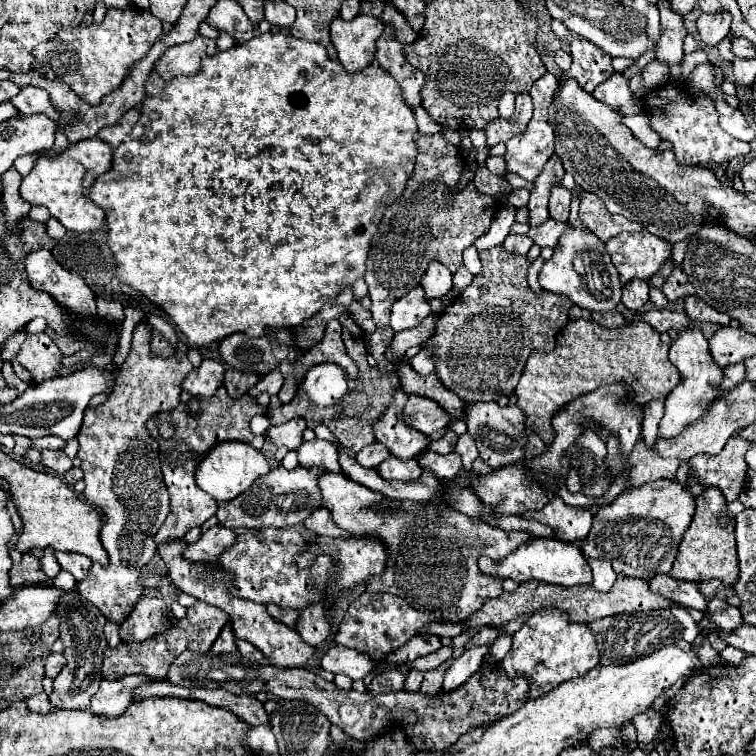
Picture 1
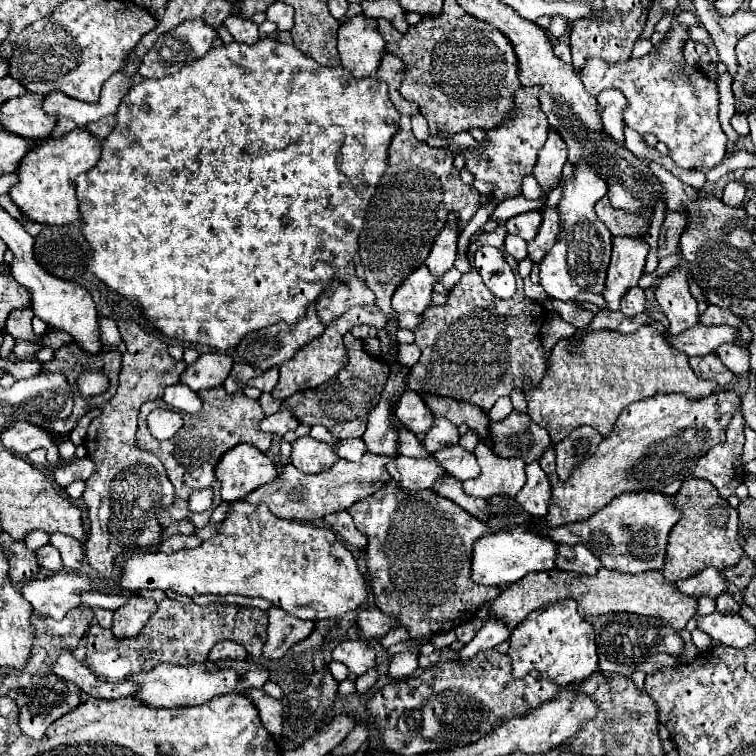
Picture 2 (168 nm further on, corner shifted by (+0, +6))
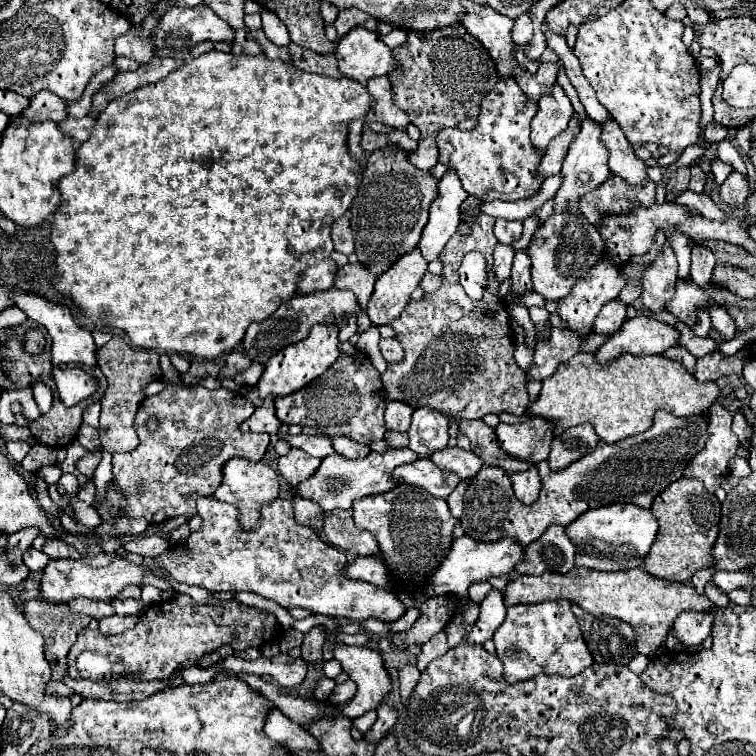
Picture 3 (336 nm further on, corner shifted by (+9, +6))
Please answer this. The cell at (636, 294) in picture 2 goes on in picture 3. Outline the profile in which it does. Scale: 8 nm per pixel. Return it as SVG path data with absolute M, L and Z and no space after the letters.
M612 300L600 310L600 316L596 316L592 332L596 332L596 334L612 334L622 326L624 320L626 320L626 306L616 304L616 300Z

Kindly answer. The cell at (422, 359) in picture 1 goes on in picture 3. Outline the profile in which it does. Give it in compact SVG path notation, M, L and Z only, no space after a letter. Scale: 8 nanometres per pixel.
M382 338L380 340L380 352L388 362L400 362L404 356L398 340L394 340L394 338Z

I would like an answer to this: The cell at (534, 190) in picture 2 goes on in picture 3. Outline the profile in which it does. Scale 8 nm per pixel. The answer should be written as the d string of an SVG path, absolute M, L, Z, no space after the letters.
M572 112L568 128L548 144L548 150L540 162L540 174L542 176L552 176L552 174L560 172L564 156L568 154L568 148L570 148L572 140L576 138L576 134L580 132L580 128L582 128L582 120L578 120L578 114Z

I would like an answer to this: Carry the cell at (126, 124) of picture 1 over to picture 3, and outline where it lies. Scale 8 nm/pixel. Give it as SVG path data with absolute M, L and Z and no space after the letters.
M84 116L84 118L68 118L68 120L64 120L64 122L60 122L58 124L58 128L66 134L66 136L70 136L72 140L78 140L78 142L84 142L84 140L88 140L88 132L90 132L90 128L94 126L94 118L92 116Z

